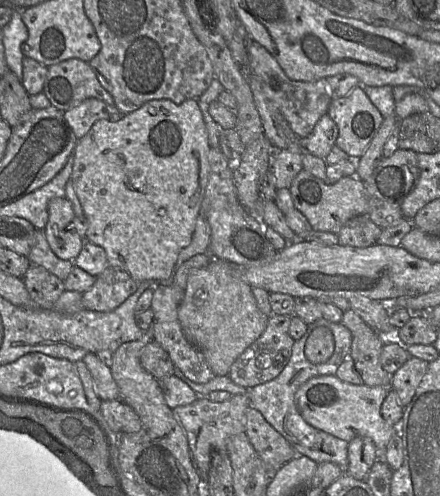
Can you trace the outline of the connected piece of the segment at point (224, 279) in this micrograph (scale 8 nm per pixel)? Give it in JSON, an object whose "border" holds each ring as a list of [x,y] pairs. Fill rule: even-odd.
{"border":[[[212,258],[208,266],[193,270],[184,289],[178,317],[187,340],[204,355],[215,376],[228,375],[231,365],[266,329],[269,317],[258,308],[252,287],[230,263]]]}

